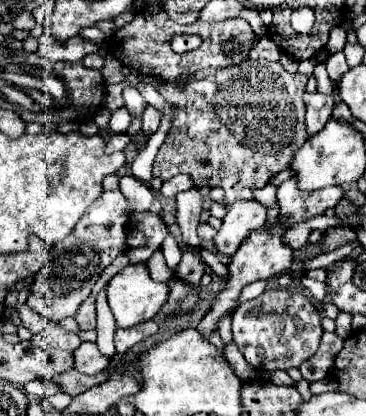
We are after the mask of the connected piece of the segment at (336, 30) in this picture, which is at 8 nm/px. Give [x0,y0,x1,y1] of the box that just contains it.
[327,26,347,54]

